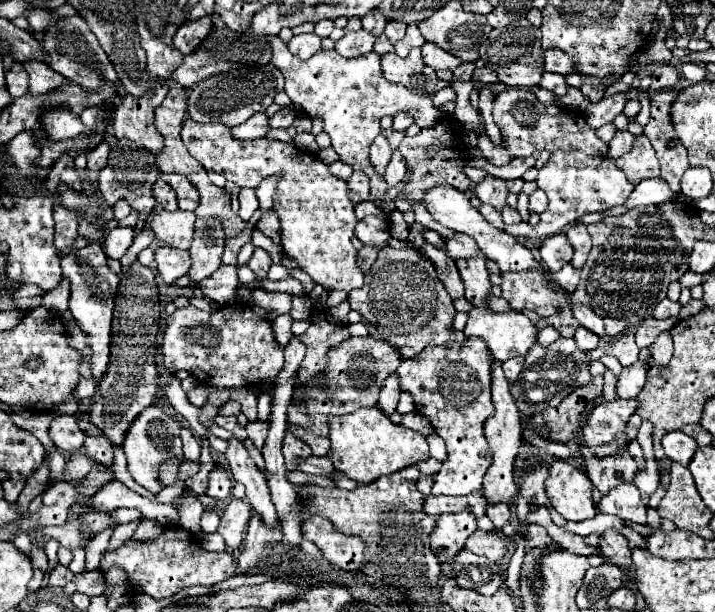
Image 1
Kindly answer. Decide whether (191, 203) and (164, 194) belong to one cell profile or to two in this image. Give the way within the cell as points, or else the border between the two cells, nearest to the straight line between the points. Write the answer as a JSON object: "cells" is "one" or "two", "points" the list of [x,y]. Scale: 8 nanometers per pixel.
{"cells":"two","points":[[164,175],[163,178],[165,179],[165,182],[170,183],[170,185],[173,187],[173,190],[175,190],[176,192],[178,209]]}

